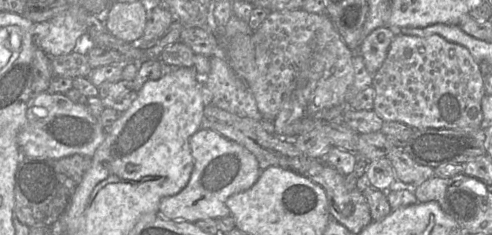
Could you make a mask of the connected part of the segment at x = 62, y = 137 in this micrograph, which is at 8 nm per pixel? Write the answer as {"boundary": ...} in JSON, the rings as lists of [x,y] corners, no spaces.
{"boundary":[[[48,91],[33,94],[26,112],[27,124],[17,141],[22,153],[33,159],[61,159],[74,154],[92,157],[105,138],[105,130],[85,105],[72,102],[65,94]]]}

